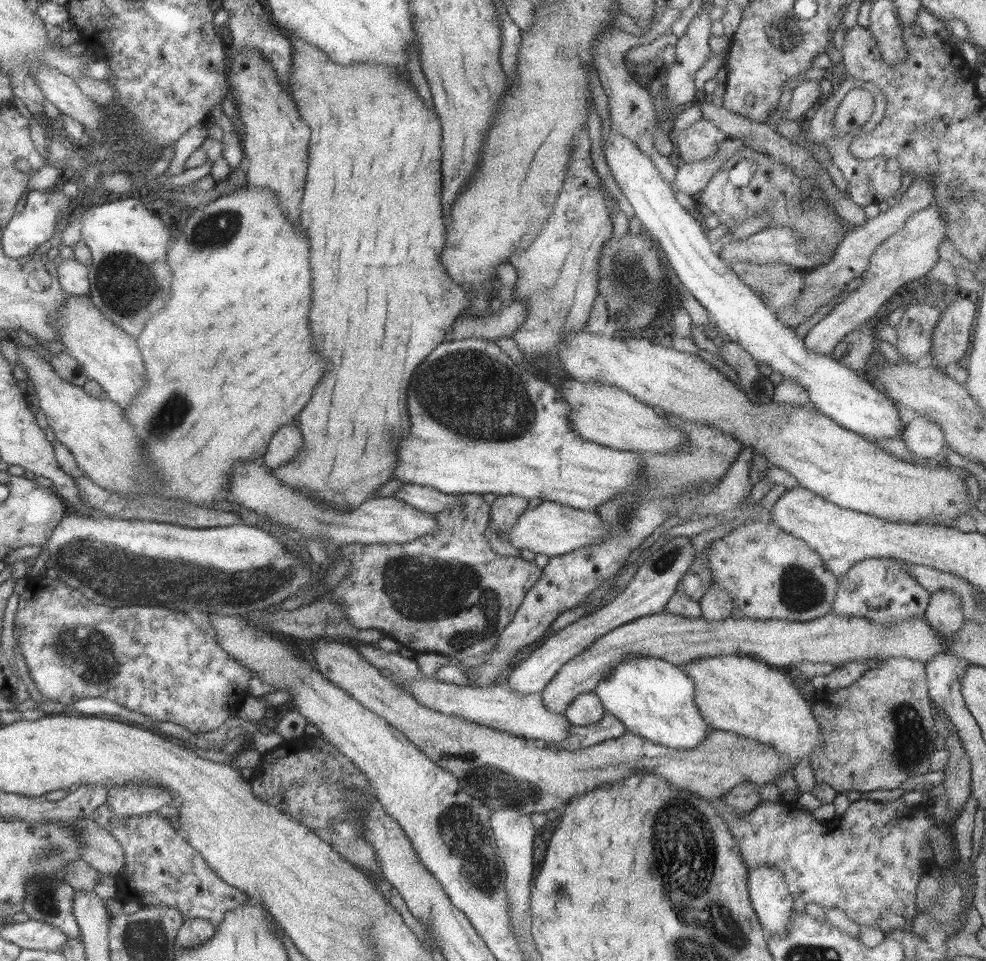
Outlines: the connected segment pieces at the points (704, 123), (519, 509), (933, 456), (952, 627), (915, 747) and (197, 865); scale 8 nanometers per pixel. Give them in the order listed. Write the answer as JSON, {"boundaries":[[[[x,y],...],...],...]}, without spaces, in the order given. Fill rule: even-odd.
{"boundaries":[[[[704,118],[675,135],[675,144],[685,163],[698,162],[716,155],[727,136]]],[[[515,495],[498,496],[491,505],[492,523],[489,523],[487,538],[492,550],[500,557],[521,557],[521,550],[504,541],[502,536],[510,532],[510,526],[516,524],[518,516],[525,514],[528,505],[528,500]]],[[[925,416],[915,417],[903,430],[902,439],[916,458],[931,461],[938,461],[947,448],[942,430]]],[[[936,590],[930,593],[925,618],[930,626],[942,635],[954,635],[964,626],[964,608],[958,594],[952,590]]],[[[904,656],[886,657],[883,661],[880,667],[868,669],[848,687],[839,688],[832,694],[818,693],[812,704],[814,719],[820,726],[822,746],[810,754],[809,764],[816,780],[830,784],[838,793],[894,790],[907,778],[921,780],[932,771],[930,763],[939,732],[928,694],[926,663]]],[[[104,803],[102,806],[99,806],[90,816],[90,818],[96,821],[102,828],[105,828],[122,846],[122,850],[124,852],[124,856],[126,856],[126,865],[124,865],[124,869],[120,871],[120,876],[124,879],[124,882],[120,882],[120,884],[126,884],[129,886],[128,890],[134,890],[134,894],[139,894],[138,896],[128,896],[126,898],[126,902],[130,900],[130,902],[137,903],[140,909],[149,908],[149,907],[171,907],[177,910],[177,912],[183,917],[183,919],[203,919],[206,920],[209,924],[212,924],[214,927],[220,927],[222,922],[225,920],[226,914],[229,910],[234,910],[241,905],[250,905],[251,901],[254,901],[251,897],[249,897],[246,893],[244,893],[240,888],[236,888],[234,886],[230,886],[230,884],[226,884],[212,868],[210,868],[209,864],[204,860],[203,856],[200,856],[199,852],[194,850],[190,844],[187,843],[186,840],[182,838],[180,835],[181,831],[176,831],[164,816],[157,812],[147,813],[146,816],[130,816],[130,818],[120,818],[120,816],[116,816],[112,810],[110,810],[110,806]]]]}

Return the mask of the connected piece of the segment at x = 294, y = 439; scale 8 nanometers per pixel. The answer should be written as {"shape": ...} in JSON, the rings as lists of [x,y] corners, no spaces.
{"shape":[[[282,426],[274,434],[266,455],[260,460],[270,470],[281,468],[282,464],[291,462],[298,455],[302,444],[302,432],[296,426]]]}

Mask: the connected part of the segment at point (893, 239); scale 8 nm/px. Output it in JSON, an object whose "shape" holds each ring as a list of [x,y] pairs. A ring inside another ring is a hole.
{"shape":[[[930,205],[920,212],[914,212],[911,218],[906,220],[906,224],[900,228],[893,236],[890,236],[882,244],[879,244],[872,257],[868,269],[862,273],[862,285],[852,292],[842,303],[838,303],[824,319],[815,324],[804,337],[804,345],[814,353],[820,355],[830,355],[836,344],[856,328],[862,322],[866,322],[877,316],[884,314],[888,309],[888,298],[904,284],[916,280],[923,280],[927,272],[930,272],[940,260],[940,242],[948,239],[946,235],[946,218],[944,212],[935,206]]]}

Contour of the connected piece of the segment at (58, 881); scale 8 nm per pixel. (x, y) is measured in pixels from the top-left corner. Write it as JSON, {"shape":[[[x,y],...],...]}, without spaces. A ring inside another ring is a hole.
{"shape":[[[38,877],[32,879],[32,881],[26,885],[26,897],[24,897],[22,911],[28,915],[28,919],[52,924],[54,927],[60,928],[69,939],[78,938],[80,940],[80,930],[73,914],[74,897],[76,897],[76,891],[70,884],[66,883],[62,877]]]}

